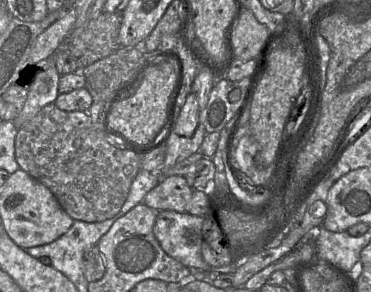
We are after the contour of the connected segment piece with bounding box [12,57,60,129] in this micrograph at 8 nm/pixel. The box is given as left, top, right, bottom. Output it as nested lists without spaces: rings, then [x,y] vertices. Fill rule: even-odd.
[[[54,57],[39,65],[26,84],[29,84],[26,102],[18,116],[12,120],[17,129],[32,119],[44,106],[55,102],[60,94],[59,78],[60,74],[56,69]]]

